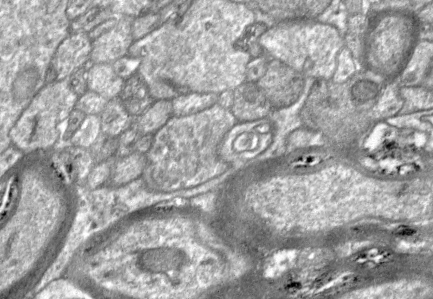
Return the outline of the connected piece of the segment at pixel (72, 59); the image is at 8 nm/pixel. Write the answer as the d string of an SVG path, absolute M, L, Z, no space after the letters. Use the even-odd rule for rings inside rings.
M72 31L57 47L52 58L56 80L69 78L78 68L86 68L90 62L92 40L88 33Z

